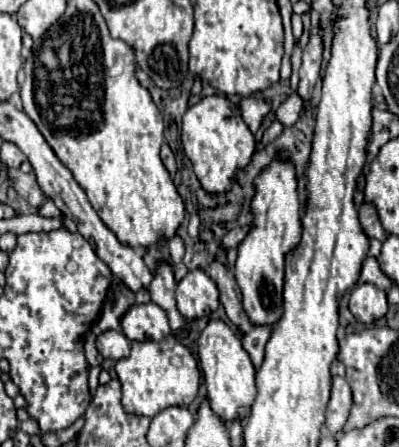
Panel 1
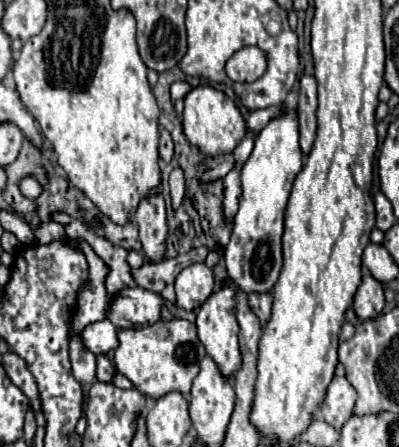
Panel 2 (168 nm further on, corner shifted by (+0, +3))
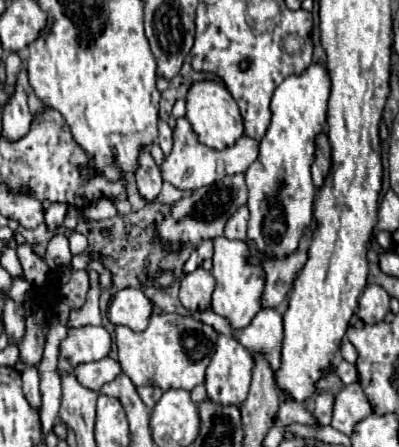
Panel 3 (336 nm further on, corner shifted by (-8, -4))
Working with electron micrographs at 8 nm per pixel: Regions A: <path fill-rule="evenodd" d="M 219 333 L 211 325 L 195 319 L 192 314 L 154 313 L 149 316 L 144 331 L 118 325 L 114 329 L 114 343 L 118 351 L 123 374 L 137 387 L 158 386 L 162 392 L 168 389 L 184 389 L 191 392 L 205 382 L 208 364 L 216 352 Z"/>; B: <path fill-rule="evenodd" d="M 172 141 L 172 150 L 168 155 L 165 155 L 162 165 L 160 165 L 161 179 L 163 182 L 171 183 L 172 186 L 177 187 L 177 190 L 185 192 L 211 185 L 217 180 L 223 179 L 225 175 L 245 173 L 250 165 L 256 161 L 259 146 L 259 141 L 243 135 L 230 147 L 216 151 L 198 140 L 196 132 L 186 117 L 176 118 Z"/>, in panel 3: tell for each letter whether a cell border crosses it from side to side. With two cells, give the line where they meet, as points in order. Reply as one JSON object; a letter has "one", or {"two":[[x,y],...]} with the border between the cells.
{"A":"one","B":"one"}

